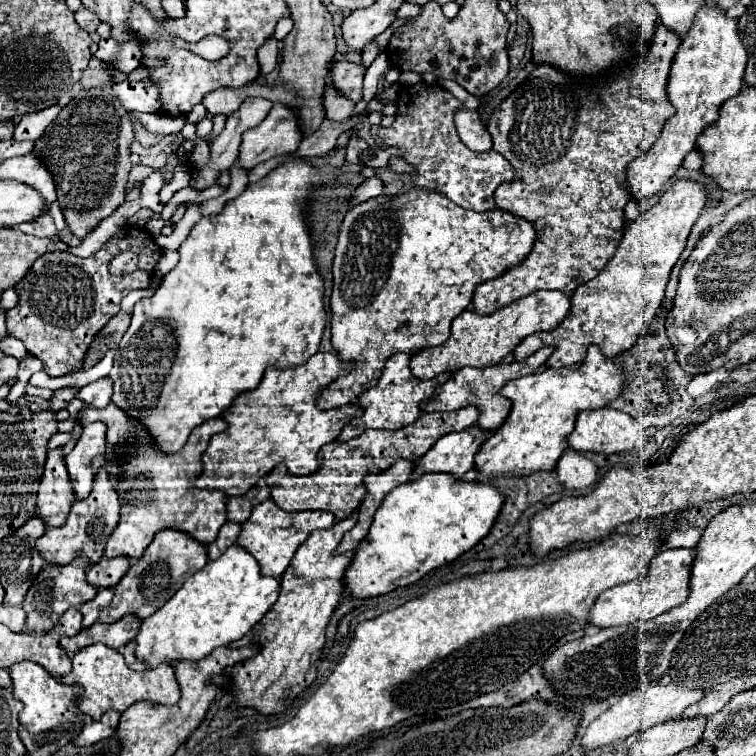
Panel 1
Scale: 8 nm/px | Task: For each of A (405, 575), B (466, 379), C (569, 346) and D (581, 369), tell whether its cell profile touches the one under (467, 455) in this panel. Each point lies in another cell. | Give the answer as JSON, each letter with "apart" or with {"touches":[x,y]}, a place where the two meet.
{"A":{"touches":[439,472]},"B":{"touches":[481,428]},"C":"apart","D":{"touches":[478,450]}}

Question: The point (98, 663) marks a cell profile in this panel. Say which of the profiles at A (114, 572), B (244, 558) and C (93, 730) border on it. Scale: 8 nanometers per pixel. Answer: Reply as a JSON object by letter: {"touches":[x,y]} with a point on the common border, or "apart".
{"A":"apart","B":{"touches":[159,664]},"C":{"touches":[107,712]}}

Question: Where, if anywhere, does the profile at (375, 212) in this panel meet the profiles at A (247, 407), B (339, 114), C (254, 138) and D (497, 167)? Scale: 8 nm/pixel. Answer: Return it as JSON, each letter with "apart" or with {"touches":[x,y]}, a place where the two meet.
{"A":{"touches":[334,380]},"B":"apart","C":"apart","D":{"touches":[440,194]}}

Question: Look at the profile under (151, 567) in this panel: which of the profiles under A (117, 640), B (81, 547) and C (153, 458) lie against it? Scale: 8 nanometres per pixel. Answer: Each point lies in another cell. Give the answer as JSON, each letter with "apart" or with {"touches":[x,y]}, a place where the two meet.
{"A":{"touches":[121,618]},"B":"apart","C":{"touches":[171,529]}}

